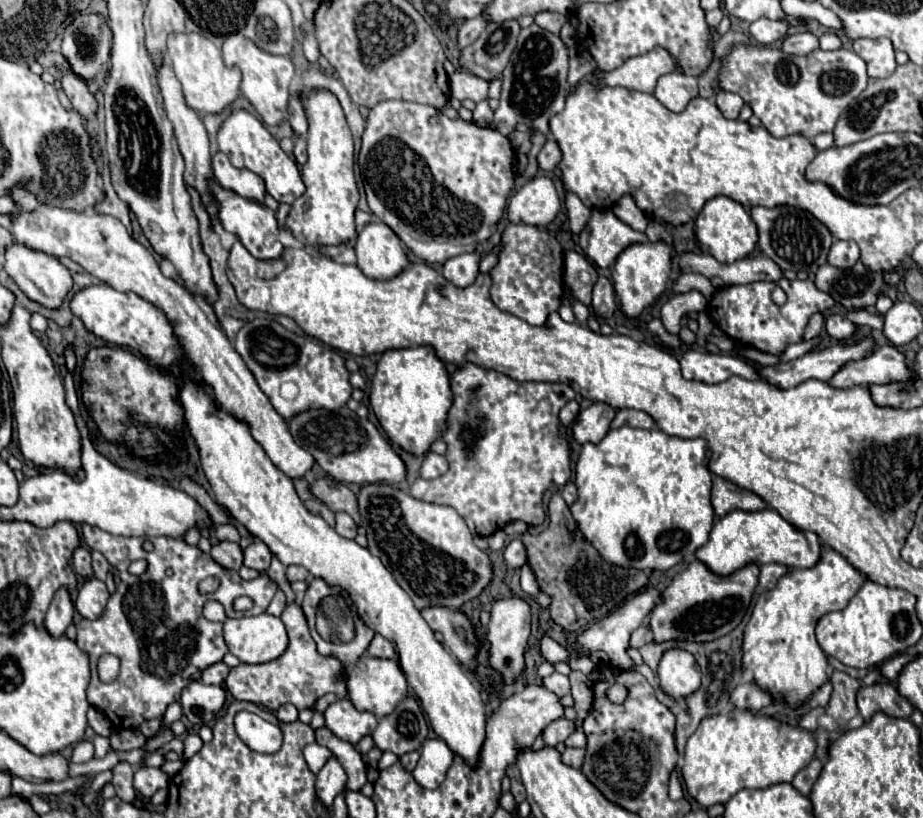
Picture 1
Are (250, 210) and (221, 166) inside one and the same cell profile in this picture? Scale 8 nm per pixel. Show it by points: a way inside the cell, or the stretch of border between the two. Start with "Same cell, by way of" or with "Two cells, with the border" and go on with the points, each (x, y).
Two cells, with the border (214, 180), (223, 189), (232, 191), (234, 194), (244, 197), (244, 199), (254, 199), (264, 203)

